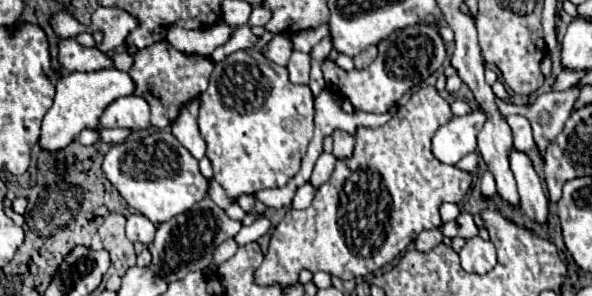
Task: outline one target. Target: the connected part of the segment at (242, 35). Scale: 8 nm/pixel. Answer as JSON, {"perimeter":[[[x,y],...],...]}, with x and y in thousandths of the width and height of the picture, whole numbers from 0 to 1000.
{"perimeter":[[[400,88],[397,95],[397,115],[387,128],[383,149],[370,155],[363,176],[360,176],[360,209],[373,209],[380,203],[387,182],[400,176],[400,169],[421,169],[421,162],[431,162],[438,122],[431,122],[424,108],[421,88]]]}

